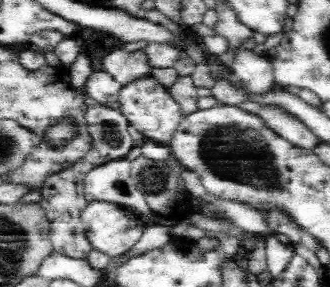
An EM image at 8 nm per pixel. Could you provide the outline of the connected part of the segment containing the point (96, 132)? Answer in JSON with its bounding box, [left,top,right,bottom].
[85,106,133,168]

